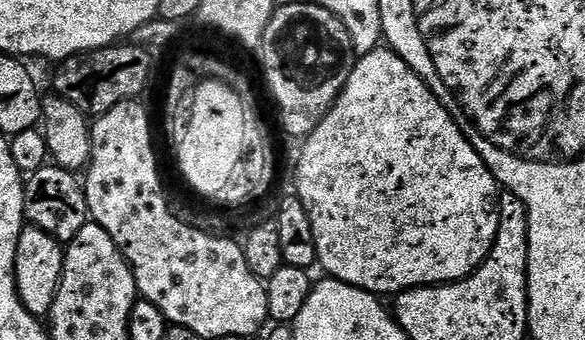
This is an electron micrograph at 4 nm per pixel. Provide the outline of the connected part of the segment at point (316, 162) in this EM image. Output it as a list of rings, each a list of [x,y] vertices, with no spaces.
[[[377,48],[357,57],[356,67],[350,72],[336,103],[328,109],[328,114],[318,124],[318,128],[314,128],[314,132],[303,139],[301,146],[304,147],[301,148],[300,159],[296,162],[294,194],[302,200],[306,216],[310,216],[310,224],[314,227],[316,261],[319,269],[325,270],[323,273],[327,277],[356,286],[367,294],[395,296],[403,290],[413,290],[419,286],[443,286],[445,282],[461,282],[475,272],[484,263],[486,255],[492,251],[502,221],[502,209],[496,203],[496,177],[490,172],[482,156],[478,156],[468,137],[458,128],[450,112],[434,96],[431,88],[391,48]]]

